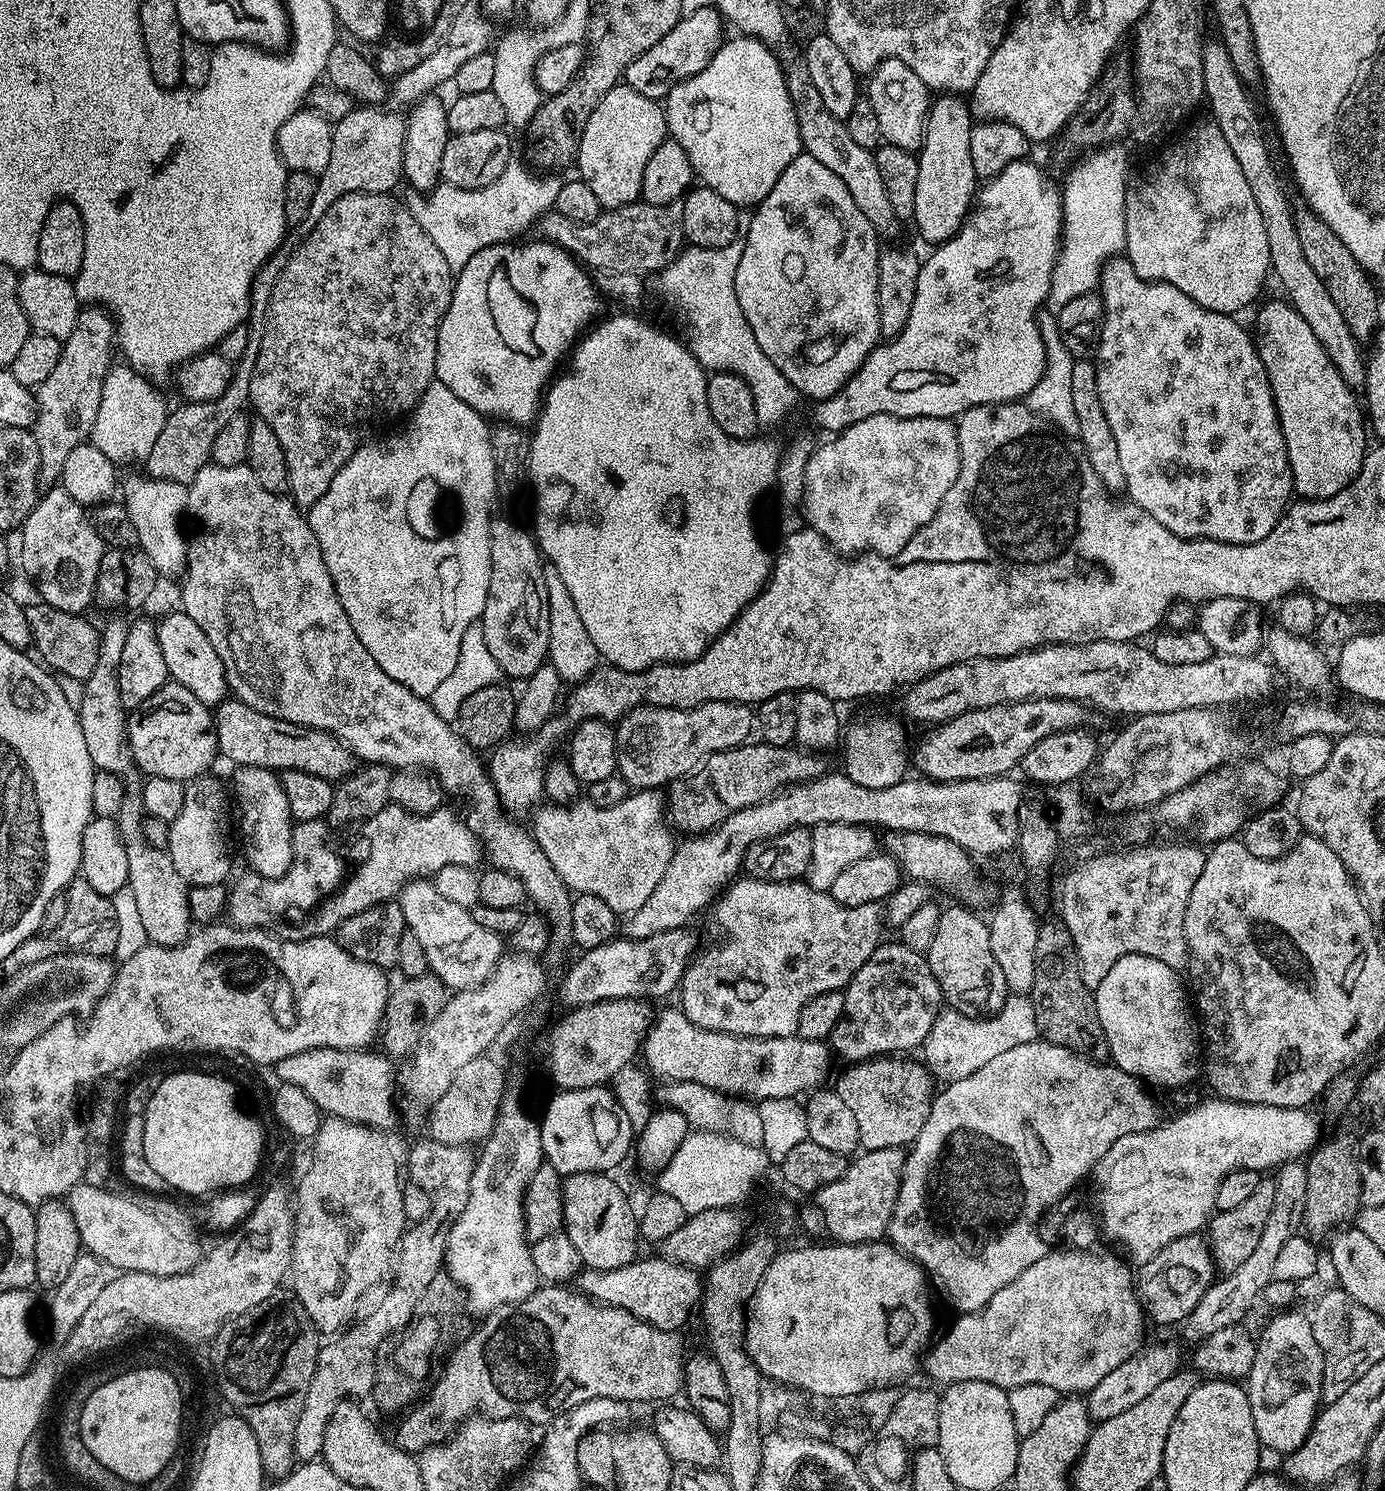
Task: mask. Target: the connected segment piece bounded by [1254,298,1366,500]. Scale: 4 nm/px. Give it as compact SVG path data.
M1279 299L1259 305L1254 343L1270 378L1295 495L1325 500L1347 488L1360 472L1366 451L1366 420L1361 405L1356 405L1357 393L1348 387L1306 318L1287 299Z

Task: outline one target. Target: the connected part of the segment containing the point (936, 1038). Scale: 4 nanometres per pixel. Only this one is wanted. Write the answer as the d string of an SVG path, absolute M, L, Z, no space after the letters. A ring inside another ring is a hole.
M1024 994L1009 995L1008 1001L994 1015L987 1018L964 1016L952 1008L945 1007L936 1016L930 1034L926 1034L922 1045L923 1063L941 1085L958 1082L958 1078L967 1078L986 1066L990 1058L1003 1054L1013 1046L1022 1046L1040 1036L1038 1022L1034 1018L1034 1006Z

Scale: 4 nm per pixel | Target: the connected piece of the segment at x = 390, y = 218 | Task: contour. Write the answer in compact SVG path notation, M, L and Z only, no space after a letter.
M355 192L346 194L322 214L322 218L310 230L310 234L299 241L301 244L291 249L282 274L278 274L278 282L274 282L274 294L270 294L268 303L268 320L264 323L262 342L258 350L258 362L254 366L254 378L250 382L248 399L251 407L256 407L255 415L265 420L274 430L278 442L282 446L282 454L286 454L286 470L288 471L288 492L291 499L301 509L311 508L326 490L330 490L330 482L334 482L334 474L346 466L346 462L356 453L357 448L365 443L372 424L380 420L380 416L407 417L419 404L422 394L436 380L436 359L438 358L438 330L446 310L450 306L454 273L442 258L441 251L430 240L430 235L414 220L402 199L386 192Z

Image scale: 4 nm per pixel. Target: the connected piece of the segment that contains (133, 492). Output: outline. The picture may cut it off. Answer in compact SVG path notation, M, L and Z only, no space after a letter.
M147 474L130 476L121 487L122 503L130 515L130 522L138 531L137 545L154 563L157 575L183 575L187 567L188 543L180 522L188 507L188 487L166 479L154 479Z

